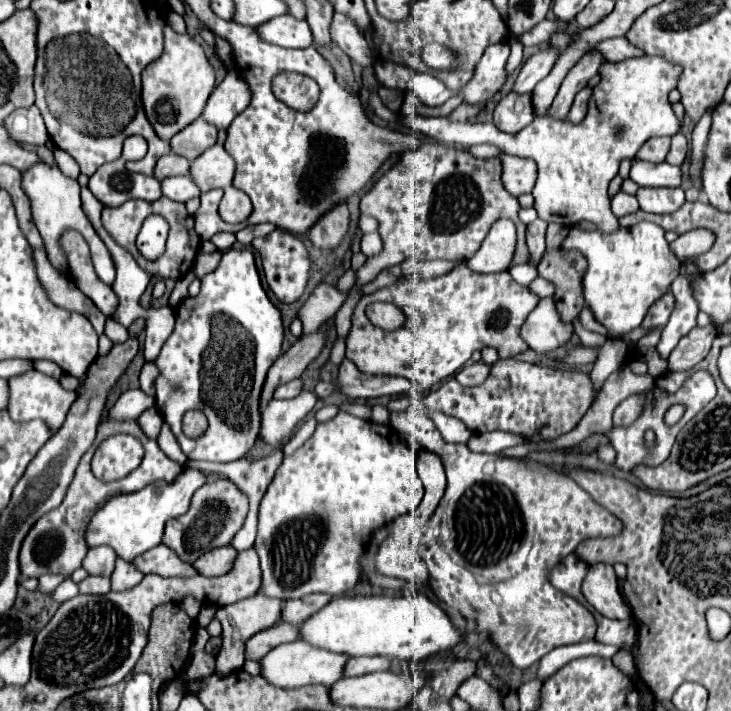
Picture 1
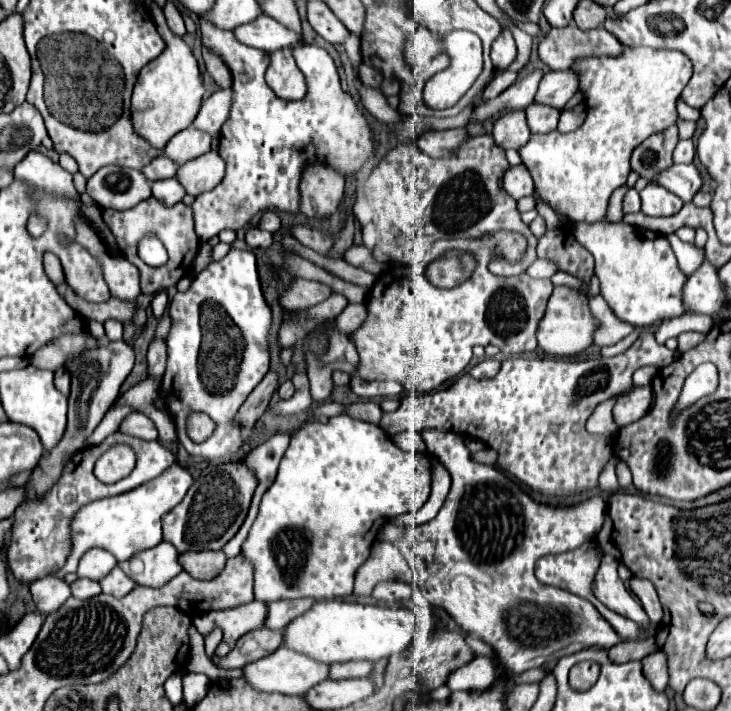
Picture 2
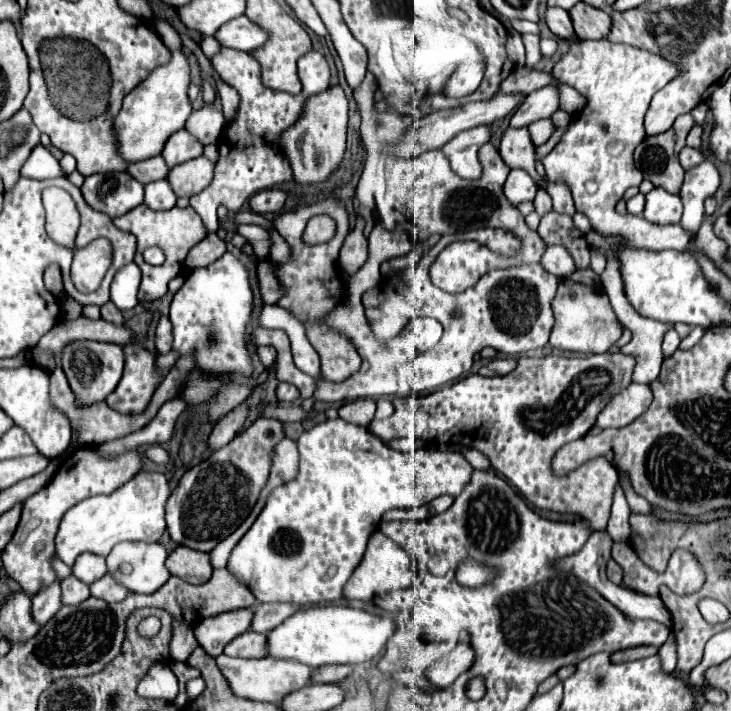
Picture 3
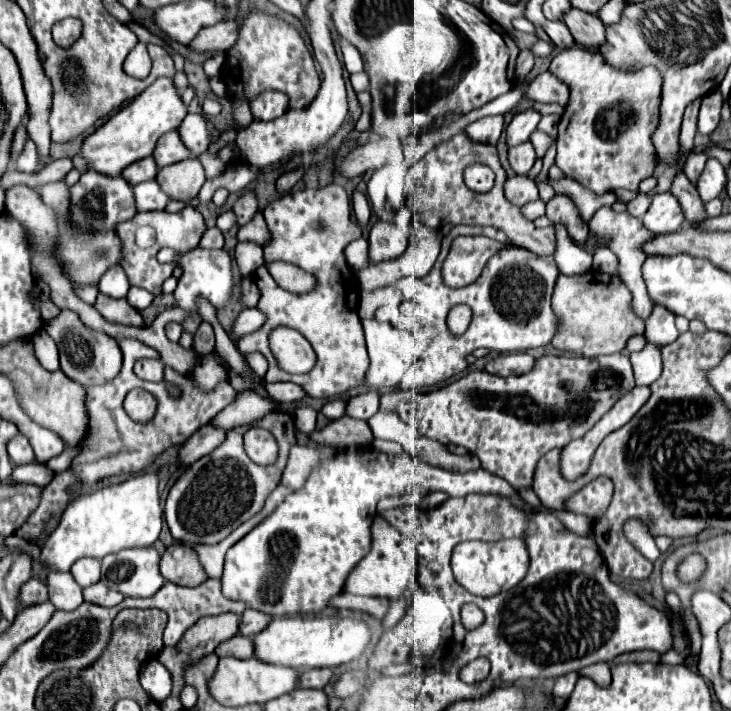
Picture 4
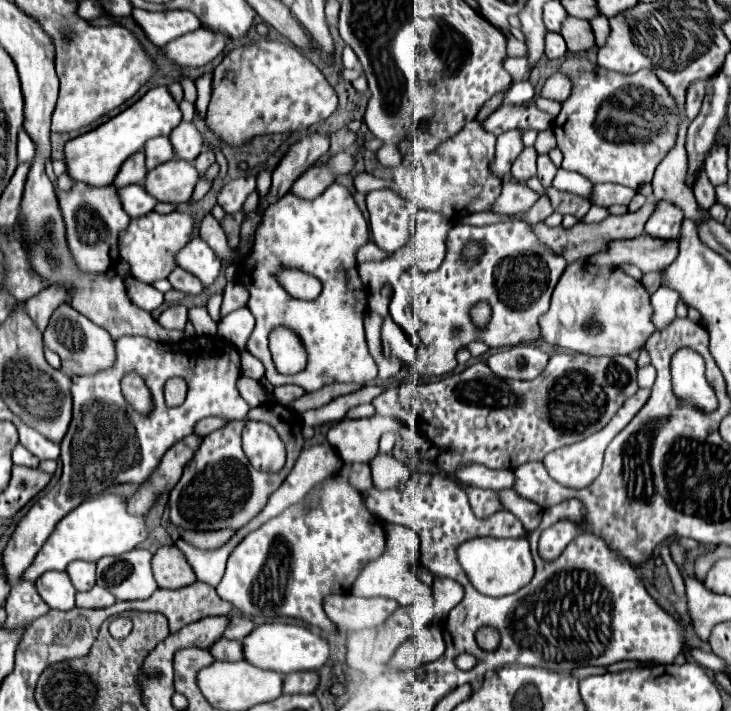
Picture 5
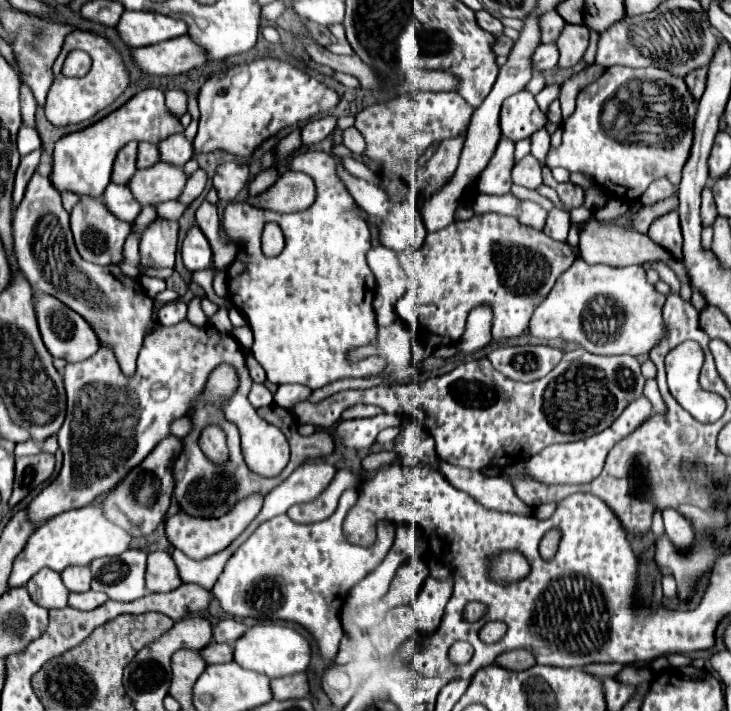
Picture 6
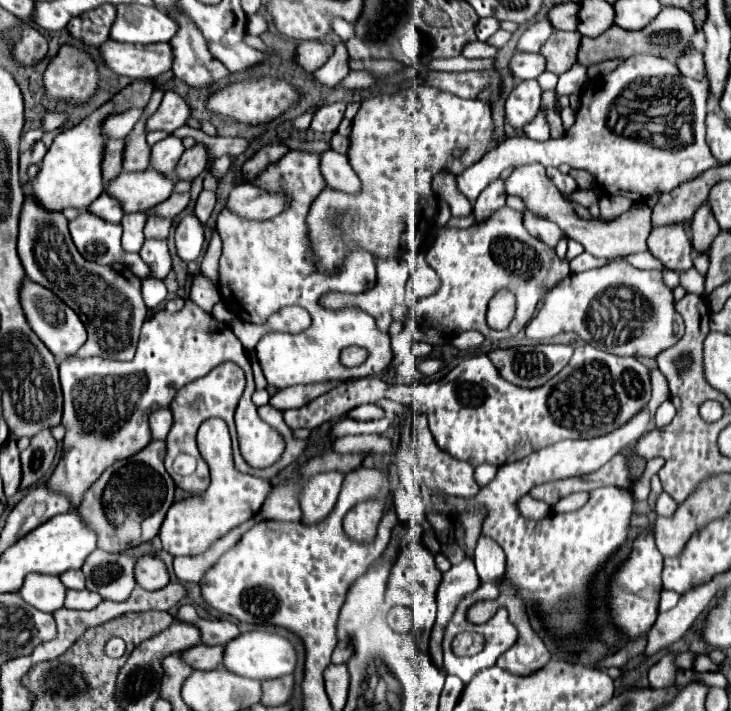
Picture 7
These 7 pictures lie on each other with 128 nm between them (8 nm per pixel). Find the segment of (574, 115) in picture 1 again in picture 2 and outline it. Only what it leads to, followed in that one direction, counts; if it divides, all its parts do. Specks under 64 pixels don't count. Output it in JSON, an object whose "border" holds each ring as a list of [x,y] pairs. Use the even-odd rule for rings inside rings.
{"border":[[[578,104],[572,110],[566,110],[560,114],[560,122],[558,122],[558,132],[566,134],[566,132],[574,132],[586,118],[586,106]]]}

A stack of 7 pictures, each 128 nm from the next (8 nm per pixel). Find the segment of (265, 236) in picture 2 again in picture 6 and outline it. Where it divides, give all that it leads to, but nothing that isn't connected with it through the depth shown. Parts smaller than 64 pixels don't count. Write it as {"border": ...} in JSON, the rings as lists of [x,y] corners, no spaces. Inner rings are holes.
{"border":[[[226,162],[216,168],[214,188],[222,200],[232,202],[236,198],[236,194],[248,184],[248,180],[250,180],[250,172],[248,172],[246,164]]]}

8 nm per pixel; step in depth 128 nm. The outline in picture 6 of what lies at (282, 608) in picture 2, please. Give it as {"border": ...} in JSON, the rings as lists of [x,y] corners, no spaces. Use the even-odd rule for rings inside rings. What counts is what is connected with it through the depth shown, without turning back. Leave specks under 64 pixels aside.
{"border":[[[226,618],[226,620],[220,620],[216,626],[214,626],[214,632],[212,632],[212,638],[216,642],[226,642],[226,644],[234,644],[234,640],[238,640],[242,634],[246,632],[246,626],[234,618]]]}

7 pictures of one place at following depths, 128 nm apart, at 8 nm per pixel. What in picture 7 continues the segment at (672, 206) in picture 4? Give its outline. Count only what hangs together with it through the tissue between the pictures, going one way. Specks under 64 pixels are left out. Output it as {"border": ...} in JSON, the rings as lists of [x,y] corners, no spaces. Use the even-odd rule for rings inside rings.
{"border":[[[680,224],[654,228],[648,236],[648,250],[668,270],[686,272],[692,268],[690,238]]]}

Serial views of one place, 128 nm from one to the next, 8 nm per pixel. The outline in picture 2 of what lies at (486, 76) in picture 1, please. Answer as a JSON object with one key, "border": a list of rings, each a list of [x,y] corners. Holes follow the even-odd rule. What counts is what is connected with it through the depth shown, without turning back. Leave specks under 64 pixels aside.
{"border":[[[504,30],[492,44],[492,62],[496,68],[508,68],[516,58],[516,42],[510,30]]]}

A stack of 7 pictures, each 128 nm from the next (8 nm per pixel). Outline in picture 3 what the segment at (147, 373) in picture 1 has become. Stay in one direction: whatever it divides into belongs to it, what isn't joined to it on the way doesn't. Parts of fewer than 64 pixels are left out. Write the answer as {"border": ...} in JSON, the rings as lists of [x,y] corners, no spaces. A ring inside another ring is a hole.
{"border":[[[162,316],[156,328],[156,350],[158,354],[168,354],[172,350],[172,322],[168,316]]]}

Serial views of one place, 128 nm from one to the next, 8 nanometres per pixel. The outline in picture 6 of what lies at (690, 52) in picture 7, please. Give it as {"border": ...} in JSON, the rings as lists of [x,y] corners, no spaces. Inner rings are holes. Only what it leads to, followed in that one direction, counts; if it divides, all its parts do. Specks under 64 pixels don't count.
{"border":[[[696,68],[696,70],[688,72],[688,76],[684,80],[686,80],[692,96],[696,96],[696,100],[700,100],[704,86],[706,86],[706,68]]]}

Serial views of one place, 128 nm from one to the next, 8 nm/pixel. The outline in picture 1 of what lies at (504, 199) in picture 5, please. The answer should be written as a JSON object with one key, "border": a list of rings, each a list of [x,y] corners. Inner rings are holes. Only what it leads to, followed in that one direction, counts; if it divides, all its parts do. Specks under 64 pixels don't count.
{"border":[[[502,154],[500,160],[502,160],[502,166],[504,166],[504,172],[502,172],[504,188],[512,196],[532,192],[534,182],[536,182],[536,164],[534,164],[534,160],[508,156],[508,154]]]}

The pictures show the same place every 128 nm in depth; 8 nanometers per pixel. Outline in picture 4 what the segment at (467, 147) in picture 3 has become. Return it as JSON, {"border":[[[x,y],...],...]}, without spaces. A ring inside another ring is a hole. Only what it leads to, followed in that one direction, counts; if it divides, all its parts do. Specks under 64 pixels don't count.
{"border":[[[486,116],[470,124],[464,132],[472,136],[472,140],[484,140],[488,144],[496,144],[504,128],[504,116]],[[482,164],[468,168],[468,172],[464,172],[464,178],[464,182],[468,182],[468,186],[476,192],[488,192],[494,186],[494,172],[490,168],[484,168]]]}

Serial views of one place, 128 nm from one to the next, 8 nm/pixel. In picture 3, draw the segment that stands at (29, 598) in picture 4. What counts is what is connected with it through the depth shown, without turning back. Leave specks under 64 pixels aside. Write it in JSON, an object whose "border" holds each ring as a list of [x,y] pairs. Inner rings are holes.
{"border":[[[76,448],[58,466],[52,480],[44,488],[40,488],[40,492],[32,494],[24,502],[20,524],[16,528],[14,538],[8,542],[8,546],[2,552],[2,560],[8,574],[22,586],[22,590],[28,596],[34,596],[36,592],[44,590],[48,584],[56,580],[50,560],[54,558],[54,536],[58,532],[58,524],[66,514],[66,510],[76,506],[84,498],[114,492],[116,488],[120,488],[120,484],[128,482],[140,468],[142,460],[136,450],[126,452],[114,460],[102,460],[98,458],[94,448]]]}

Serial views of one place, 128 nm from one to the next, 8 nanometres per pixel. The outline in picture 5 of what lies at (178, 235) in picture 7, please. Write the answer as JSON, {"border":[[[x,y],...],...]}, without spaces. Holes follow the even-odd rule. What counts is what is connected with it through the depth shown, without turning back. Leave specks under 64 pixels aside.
{"border":[[[200,236],[192,238],[178,252],[176,262],[180,268],[198,276],[204,286],[212,284],[218,278],[218,274],[222,272],[222,262],[218,260],[218,256],[212,252],[212,248]]]}

